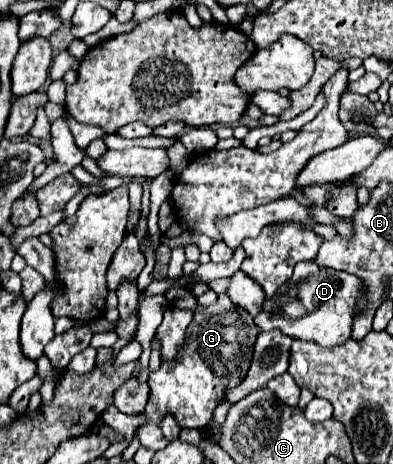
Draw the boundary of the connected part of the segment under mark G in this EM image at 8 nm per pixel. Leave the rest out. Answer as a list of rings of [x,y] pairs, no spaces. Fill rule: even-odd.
[[[219,294],[219,300],[213,306],[195,310],[193,322],[187,328],[185,346],[179,350],[177,358],[173,362],[163,362],[157,372],[149,374],[151,394],[149,394],[149,402],[145,406],[145,412],[129,416],[129,414],[121,414],[114,405],[111,405],[101,414],[101,418],[115,434],[125,436],[127,440],[133,438],[133,432],[139,426],[143,426],[143,424],[159,424],[161,418],[165,418],[167,414],[171,414],[181,428],[205,428],[207,422],[213,416],[213,410],[223,400],[225,390],[231,390],[231,388],[239,386],[239,382],[243,382],[243,374],[247,374],[249,364],[251,364],[253,344],[255,344],[257,334],[259,334],[259,330],[255,328],[253,318],[243,308],[235,306],[231,302],[231,298],[227,298],[227,294]]]

